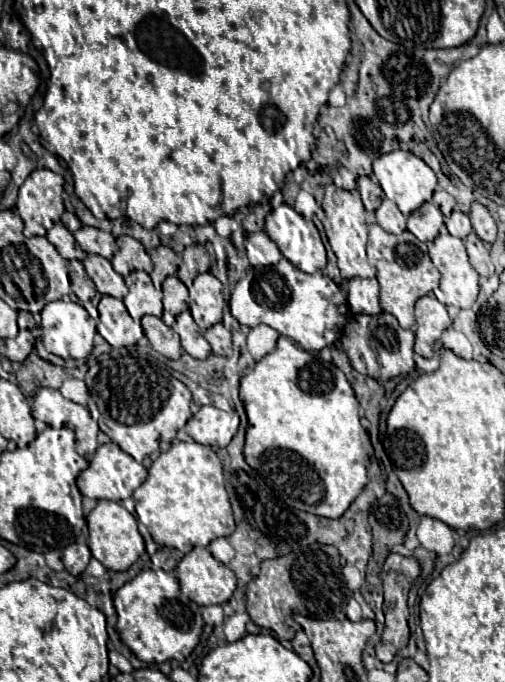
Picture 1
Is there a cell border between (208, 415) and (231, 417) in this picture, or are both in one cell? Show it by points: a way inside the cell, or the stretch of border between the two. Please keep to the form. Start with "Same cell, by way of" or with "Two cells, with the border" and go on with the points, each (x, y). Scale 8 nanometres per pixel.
Same cell, by way of (218, 424)

